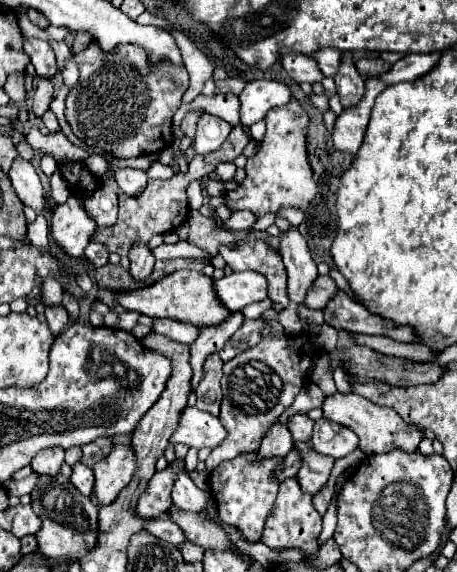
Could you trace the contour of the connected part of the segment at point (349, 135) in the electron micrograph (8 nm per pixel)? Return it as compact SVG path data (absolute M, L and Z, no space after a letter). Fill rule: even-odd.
M366 80L366 94L364 100L356 108L346 108L338 118L334 126L334 146L338 150L350 152L356 156L356 152L362 146L368 122L370 122L370 110L374 106L376 96L386 88L386 84L380 84L378 80Z

